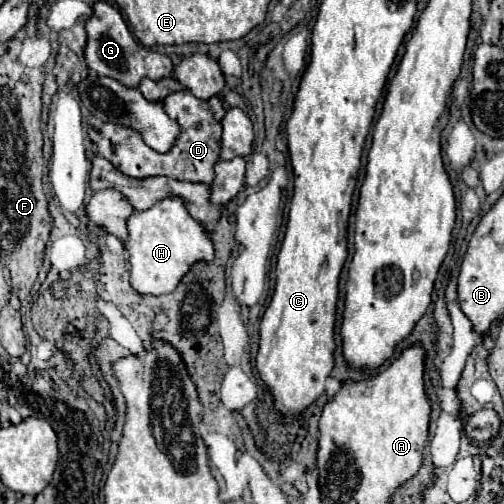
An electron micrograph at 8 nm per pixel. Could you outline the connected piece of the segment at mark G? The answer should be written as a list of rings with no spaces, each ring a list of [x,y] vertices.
[[[98,1],[94,7],[92,17],[86,23],[88,43],[86,43],[86,65],[96,71],[100,77],[112,77],[120,81],[124,87],[138,87],[138,83],[148,77],[152,81],[160,81],[164,77],[172,77],[174,63],[168,55],[150,51],[142,47],[132,31],[128,29],[126,21],[122,19],[120,11],[106,1]]]

